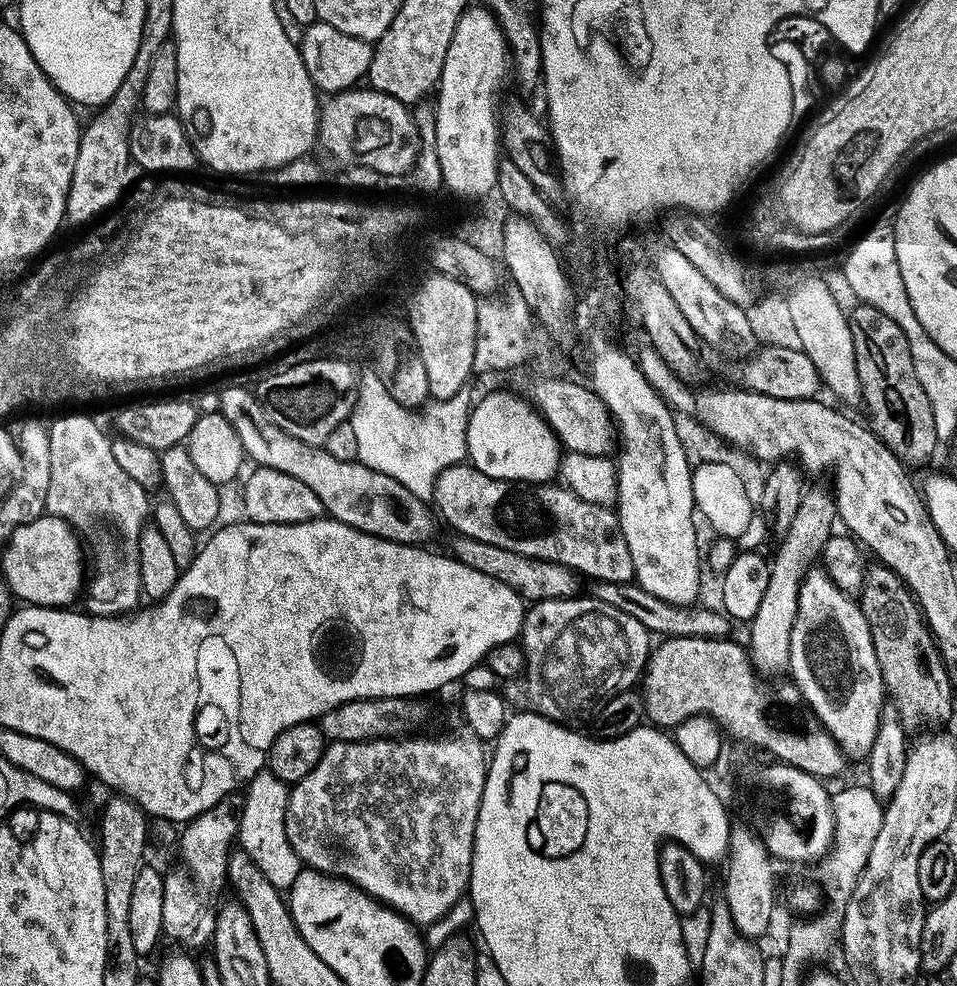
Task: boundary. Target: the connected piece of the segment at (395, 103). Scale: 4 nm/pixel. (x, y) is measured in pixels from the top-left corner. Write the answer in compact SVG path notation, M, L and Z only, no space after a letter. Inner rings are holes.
M371 86L349 88L347 92L338 92L327 97L319 109L320 123L316 126L316 144L332 160L337 160L340 166L361 164L370 170L380 172L381 177L398 175L403 177L411 173L420 153L420 135L416 123L412 120L409 105L398 98L390 98L390 94L377 92Z

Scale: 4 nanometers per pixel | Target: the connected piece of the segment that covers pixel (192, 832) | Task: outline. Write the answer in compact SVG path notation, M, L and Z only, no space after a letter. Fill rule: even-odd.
M227 798L193 820L187 821L181 829L180 852L185 868L165 873L163 882L163 937L176 942L181 949L195 952L211 945L216 929L216 915L228 877L228 860L233 849L233 842L238 838L242 826L240 806Z

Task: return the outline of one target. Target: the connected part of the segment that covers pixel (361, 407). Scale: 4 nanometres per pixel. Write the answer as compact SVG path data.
M373 374L359 381L356 389L356 405L352 408L350 422L354 426L354 435L358 438L358 460L359 463L365 464L370 470L378 470L382 474L386 474L390 478L394 478L394 482L402 482L402 486L406 486L406 490L410 490L410 494L414 494L418 499L427 501L434 490L434 482L438 478L438 474L442 474L442 470L446 470L450 466L461 463L468 455L468 414L473 411L473 397L468 397L467 391L454 394L454 398L446 398L445 400L432 400L424 404L419 410L404 408L394 400L389 392L389 385L385 383L379 375Z

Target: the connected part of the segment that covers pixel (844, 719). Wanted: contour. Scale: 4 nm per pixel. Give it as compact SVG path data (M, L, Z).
M862 636L862 654L854 656L854 670L858 670L858 678L856 678L856 684L854 684L844 708L838 708L836 712L832 712L832 716L826 716L826 708L820 708L820 704L815 704L811 710L822 722L825 730L836 739L836 743L844 751L845 757L860 756L860 758L864 758L871 752L872 743L876 740L880 729L882 723L880 715L884 712L884 700L886 704L886 689L878 666L878 654L874 654L874 642L870 641L869 644L866 644L864 636Z

